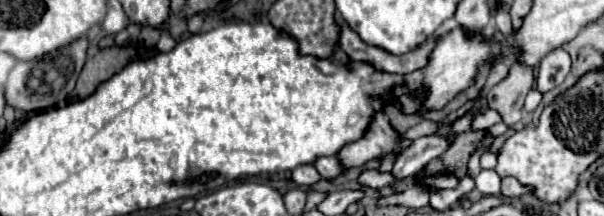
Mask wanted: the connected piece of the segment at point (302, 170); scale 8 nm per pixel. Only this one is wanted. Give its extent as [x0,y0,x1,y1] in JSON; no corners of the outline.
[292,165,322,187]

